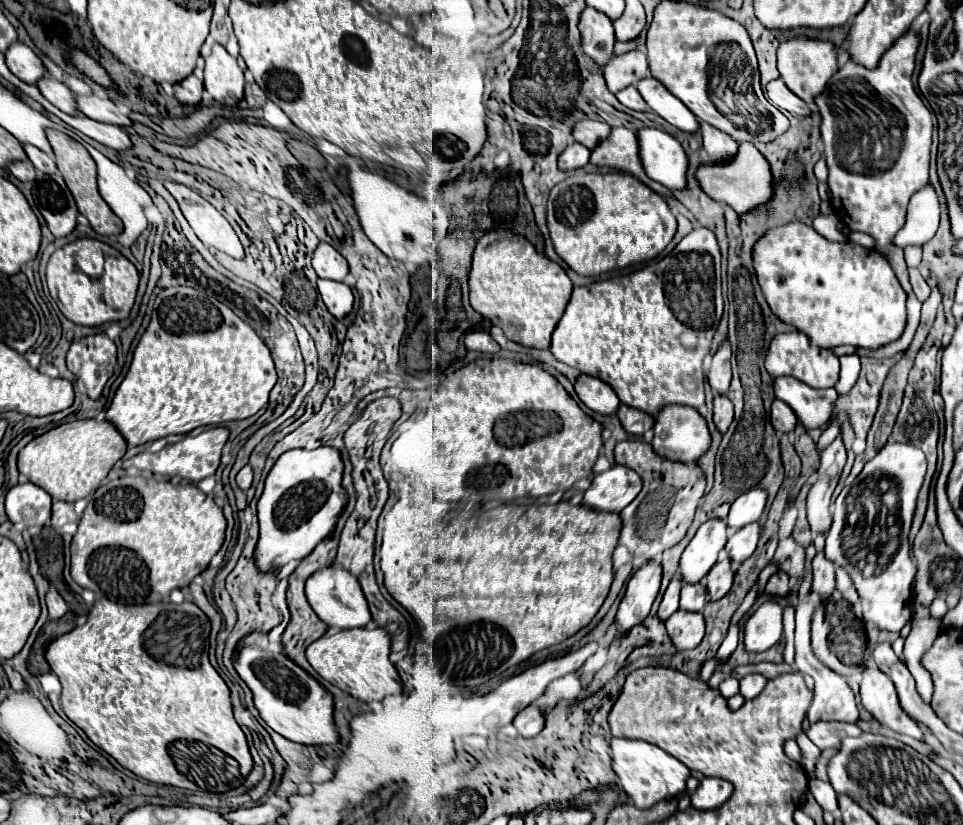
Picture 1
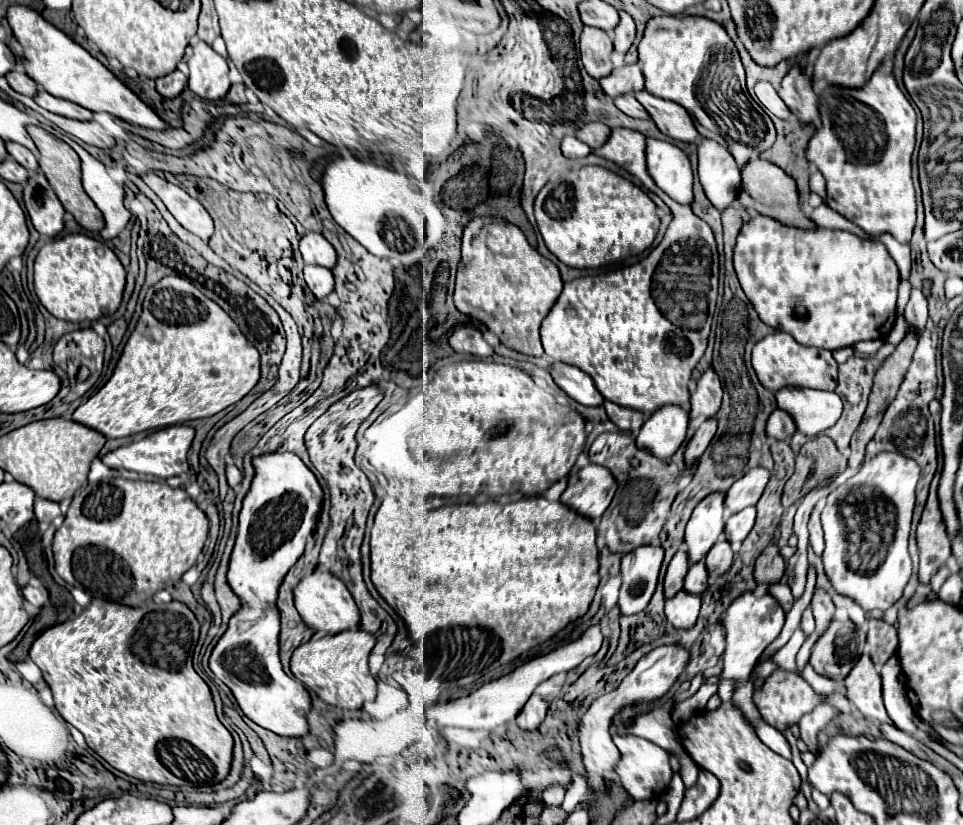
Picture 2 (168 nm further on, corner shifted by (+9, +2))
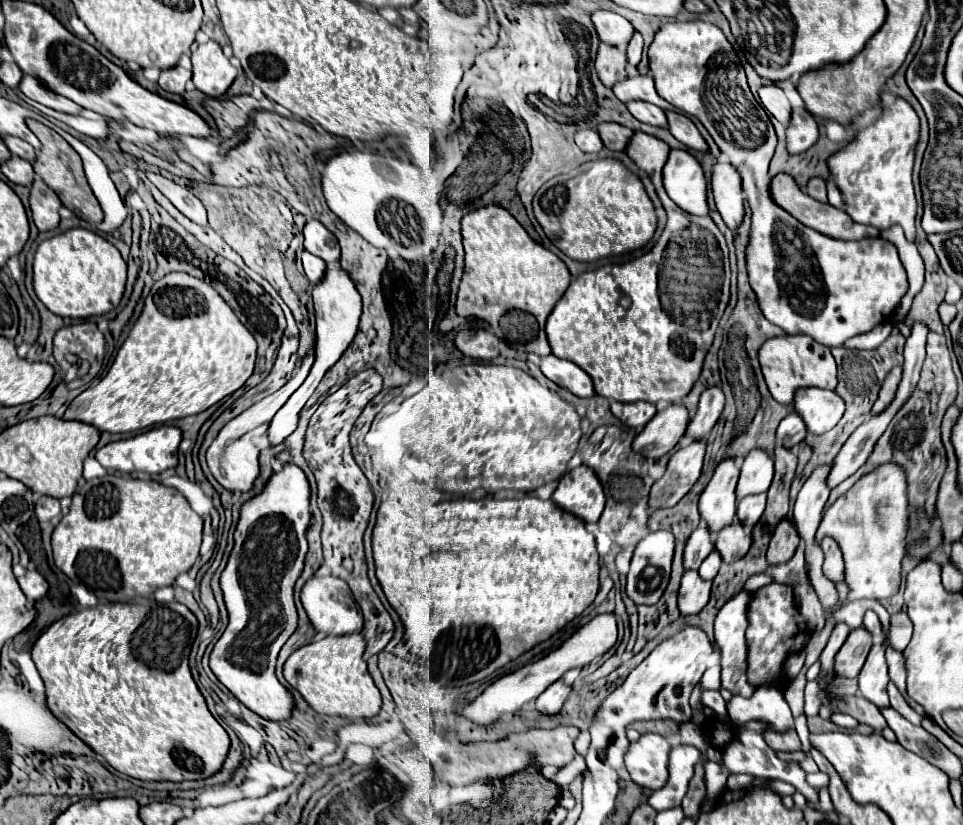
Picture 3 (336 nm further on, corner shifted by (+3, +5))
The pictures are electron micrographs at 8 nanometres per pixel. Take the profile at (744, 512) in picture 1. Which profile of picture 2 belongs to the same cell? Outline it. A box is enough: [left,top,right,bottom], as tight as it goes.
[725,468,771,514]

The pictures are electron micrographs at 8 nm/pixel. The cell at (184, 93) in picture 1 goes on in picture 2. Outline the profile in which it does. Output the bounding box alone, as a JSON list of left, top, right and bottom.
[155,70,188,98]

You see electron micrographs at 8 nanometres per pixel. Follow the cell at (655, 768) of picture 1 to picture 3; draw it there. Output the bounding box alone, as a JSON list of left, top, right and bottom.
[625,733,671,791]

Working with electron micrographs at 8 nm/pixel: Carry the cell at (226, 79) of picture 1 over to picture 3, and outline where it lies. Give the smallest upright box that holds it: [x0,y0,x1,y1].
[191,41,237,97]

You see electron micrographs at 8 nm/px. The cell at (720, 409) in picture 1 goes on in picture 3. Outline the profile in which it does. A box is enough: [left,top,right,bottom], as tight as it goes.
[649,439,707,509]

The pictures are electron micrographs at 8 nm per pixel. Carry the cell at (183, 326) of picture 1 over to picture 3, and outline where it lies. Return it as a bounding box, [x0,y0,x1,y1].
[65,273,257,433]

